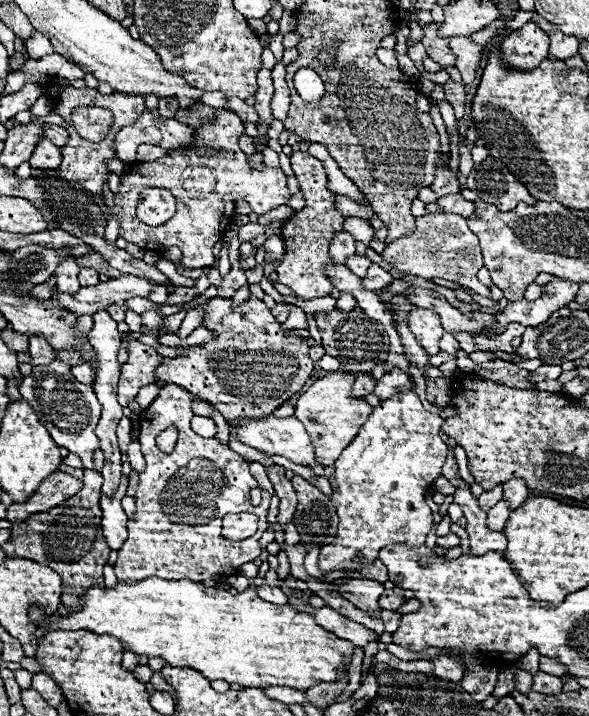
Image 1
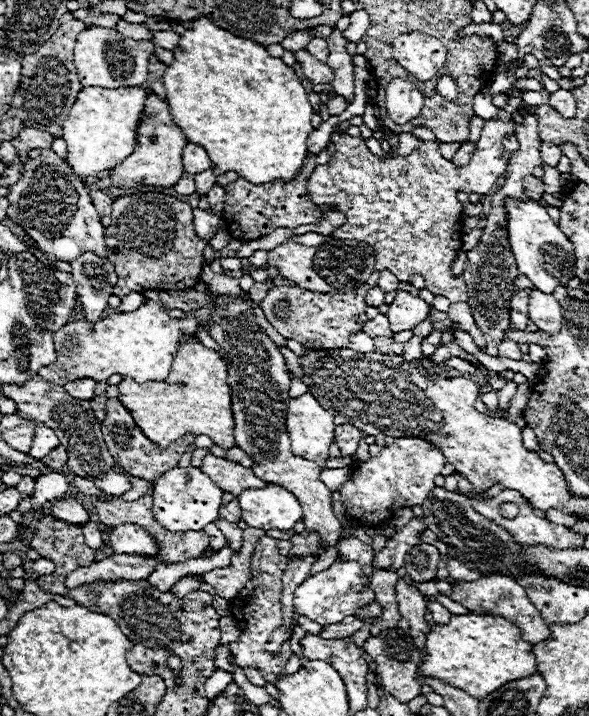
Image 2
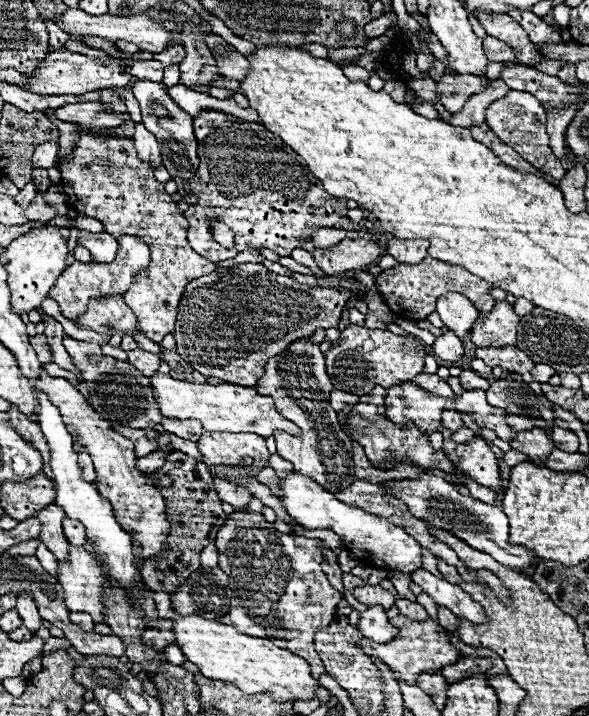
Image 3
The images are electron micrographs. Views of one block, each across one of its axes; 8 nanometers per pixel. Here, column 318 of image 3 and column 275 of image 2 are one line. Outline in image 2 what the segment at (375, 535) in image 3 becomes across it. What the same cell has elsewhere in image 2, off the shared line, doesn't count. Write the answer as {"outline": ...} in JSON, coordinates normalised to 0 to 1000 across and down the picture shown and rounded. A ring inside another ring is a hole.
{"outline":[[[479,679],[424,682],[404,693],[411,726],[441,740],[496,740],[516,715],[503,693]]]}

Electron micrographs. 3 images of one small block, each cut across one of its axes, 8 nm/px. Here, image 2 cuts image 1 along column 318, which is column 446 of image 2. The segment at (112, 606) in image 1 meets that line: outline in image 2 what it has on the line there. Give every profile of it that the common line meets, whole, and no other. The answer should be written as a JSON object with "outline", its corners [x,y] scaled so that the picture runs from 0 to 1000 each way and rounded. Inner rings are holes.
{"outline":[[[784,858],[767,860],[764,872],[757,874],[733,874],[730,885],[723,888],[723,916],[713,927],[713,939],[781,961],[815,978],[869,950],[903,944],[910,939],[910,922],[900,908],[903,899],[886,894],[876,872],[846,860]]]}

